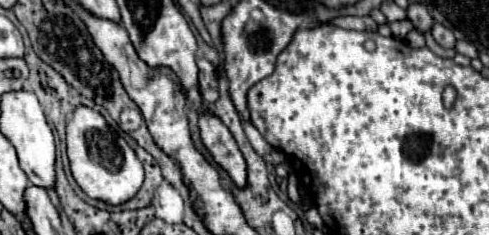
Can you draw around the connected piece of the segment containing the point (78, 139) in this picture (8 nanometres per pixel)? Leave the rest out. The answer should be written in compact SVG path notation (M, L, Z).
M79 106L67 122L67 156L73 178L89 198L119 206L129 202L143 186L145 170L141 160L131 146L107 126L105 118L87 106Z

